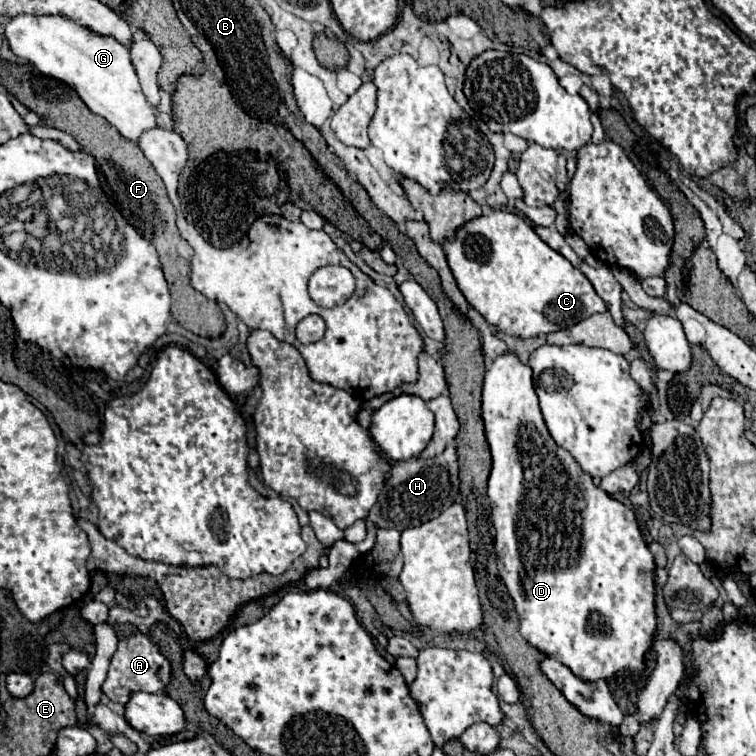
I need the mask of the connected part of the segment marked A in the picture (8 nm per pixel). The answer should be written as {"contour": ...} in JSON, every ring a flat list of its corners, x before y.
{"contour":[[136,633,132,637,126,637,118,643,118,649,110,661,110,669,106,675,106,681,102,685,102,691,112,699,118,701,120,705,130,699,134,691,146,691,146,693,164,693,166,685,170,683,172,669,170,663,160,655,158,647,144,635]]}

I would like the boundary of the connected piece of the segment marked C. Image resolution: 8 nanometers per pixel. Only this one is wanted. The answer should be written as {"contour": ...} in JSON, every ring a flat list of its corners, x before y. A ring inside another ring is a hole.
{"contour":[[492,209,488,215,482,215,478,219,468,221,456,231,454,241,446,241,444,245,448,265,454,273,454,279,460,287,460,291,466,295,468,303,498,331,512,335,512,337,536,337,540,333,552,333,566,327,572,327,580,323,582,319,604,313,606,305,596,295,592,283,586,279,586,275,576,269,568,259,564,259,558,251,550,249,528,225,522,217]]}

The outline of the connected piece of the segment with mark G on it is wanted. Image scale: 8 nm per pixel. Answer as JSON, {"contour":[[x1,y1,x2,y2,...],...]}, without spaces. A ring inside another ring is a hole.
{"contour":[[18,15,18,17,10,19,10,23,6,25,6,39,8,39,14,55,28,59,32,65,36,65,36,69,40,73,54,77,54,79,60,79,66,85,70,85,80,95,80,99,88,105,88,109,92,113,102,115,126,139,138,141,138,135,142,131,146,131,146,127,156,127,154,107,142,95,136,71,130,63,130,53,126,51,126,45,122,45,114,37,98,35,92,29,78,25,78,23,72,23,70,19,60,17,60,15,42,15,42,17,38,17,38,15]]}

